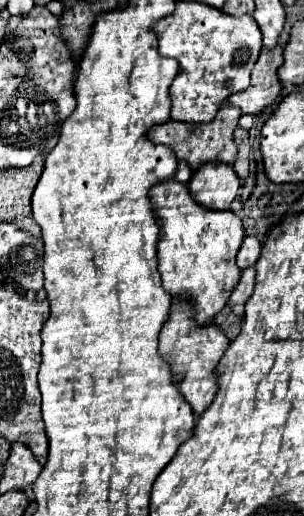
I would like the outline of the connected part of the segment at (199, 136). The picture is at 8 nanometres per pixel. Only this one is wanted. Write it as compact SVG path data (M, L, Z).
M224 105L216 119L210 121L210 123L182 123L182 121L174 121L170 119L168 123L162 123L158 127L152 127L148 137L152 143L162 143L162 145L168 145L170 149L174 149L176 157L180 161L186 161L190 165L192 171L198 171L200 165L204 163L226 163L226 165L232 165L234 159L236 159L236 145L234 145L234 139L232 139L232 133L238 125L238 119L240 119L240 111L232 105Z

